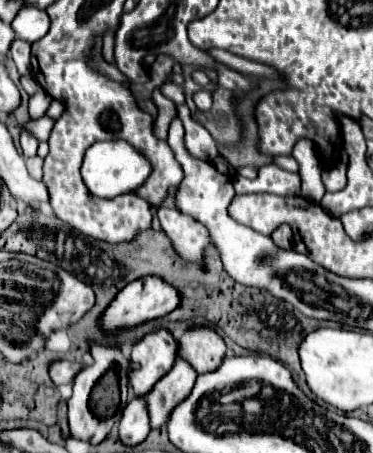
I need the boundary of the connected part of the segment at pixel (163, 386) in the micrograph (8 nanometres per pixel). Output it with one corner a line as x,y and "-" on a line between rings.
176,359
174,367
166,377
162,377
146,395
148,401
148,411
150,411
150,425
152,429
158,429
168,421
170,411
190,395
190,389
194,387
198,373
190,363
184,359

